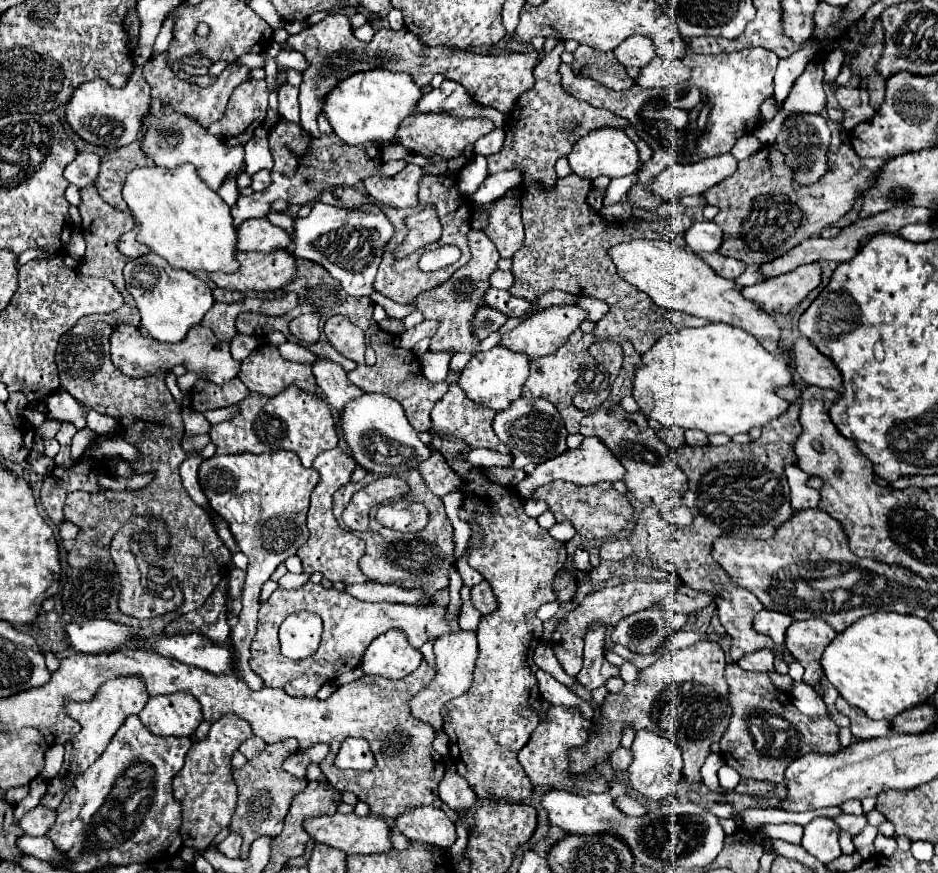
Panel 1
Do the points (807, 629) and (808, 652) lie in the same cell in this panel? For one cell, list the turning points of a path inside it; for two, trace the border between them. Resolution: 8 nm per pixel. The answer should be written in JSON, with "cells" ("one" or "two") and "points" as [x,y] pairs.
{"cells":"one","points":[[807,641]]}

